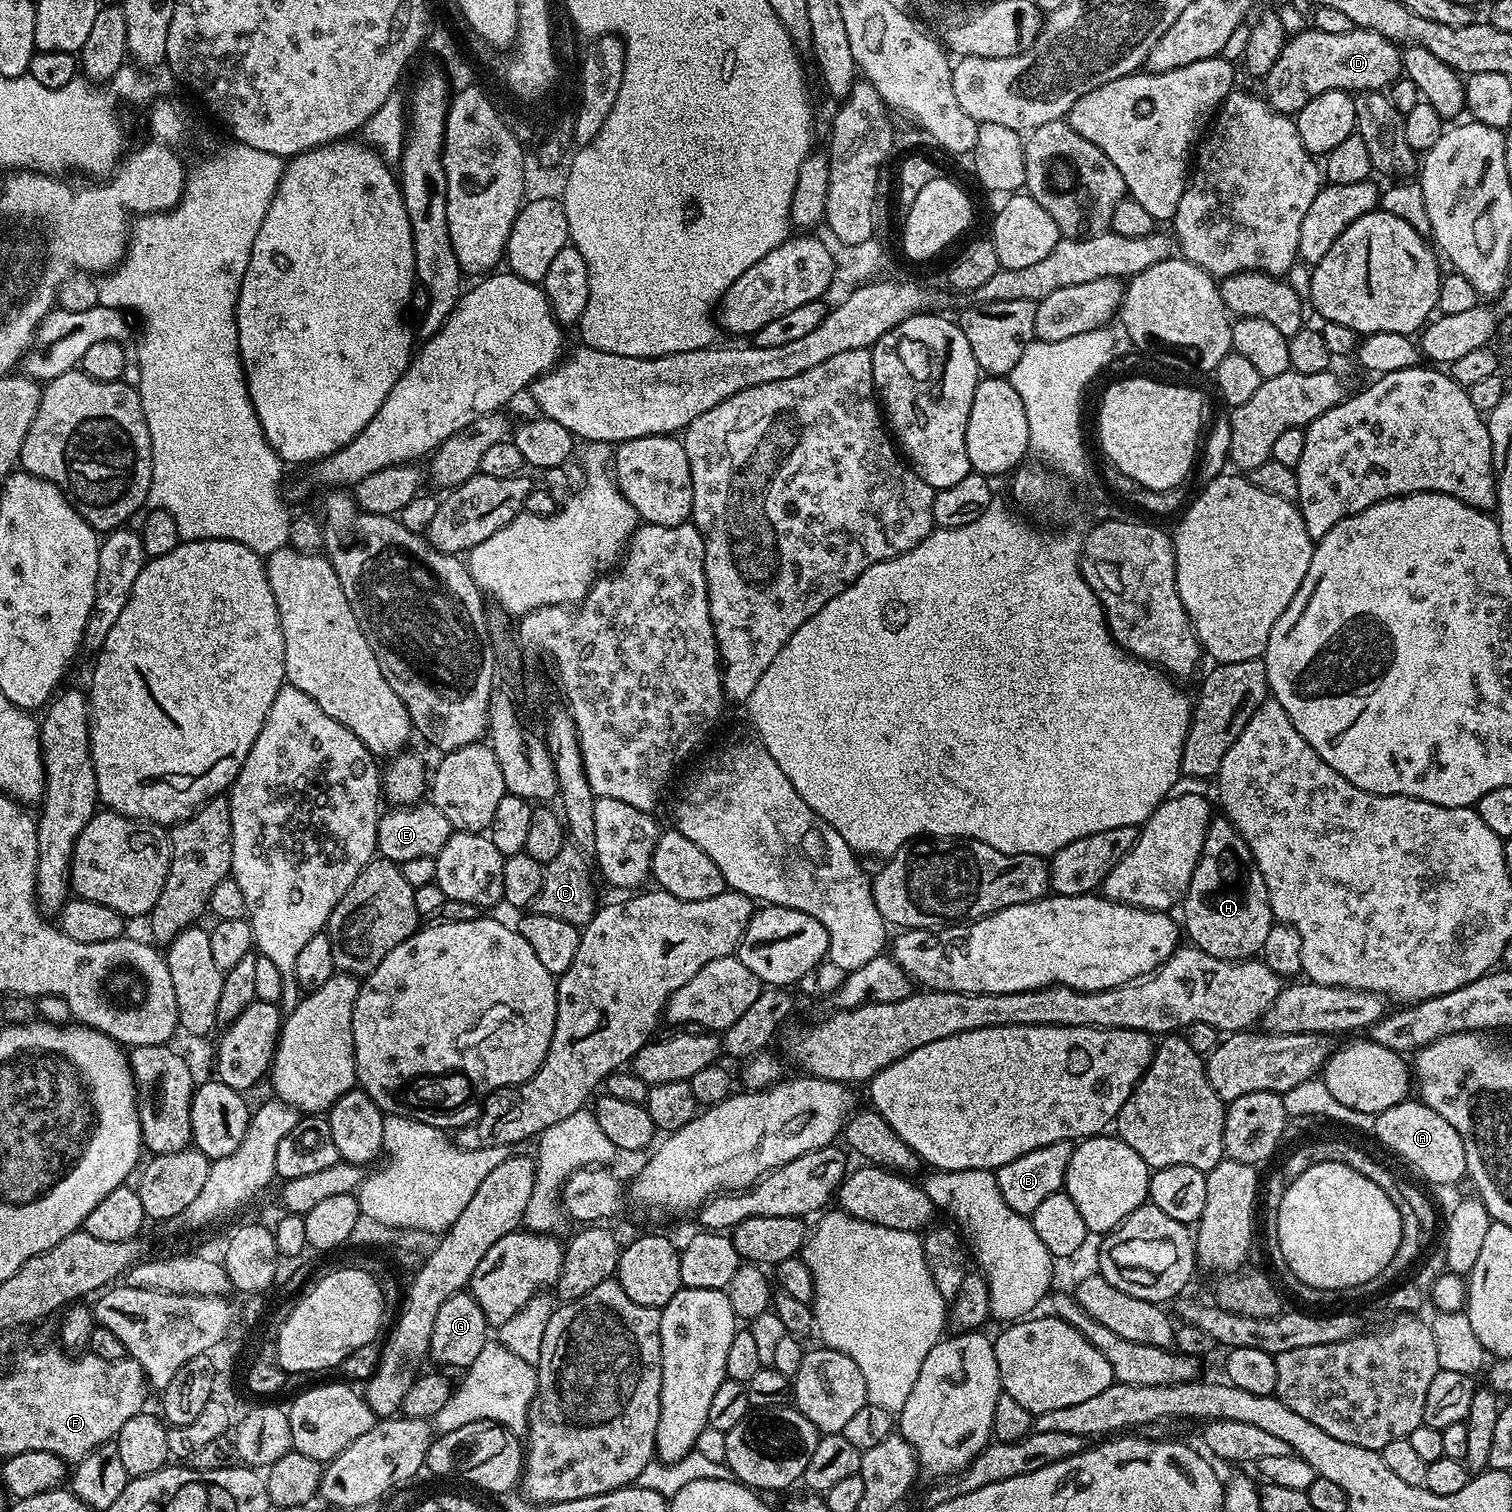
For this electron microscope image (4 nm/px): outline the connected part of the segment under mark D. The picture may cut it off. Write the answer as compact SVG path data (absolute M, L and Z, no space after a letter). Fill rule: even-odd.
M1309 27L1296 35L1289 35L1267 75L1266 99L1275 112L1295 114L1318 94L1338 90L1359 94L1387 89L1401 79L1404 70L1401 49L1393 40L1382 38L1369 28L1352 27L1346 34L1322 34Z

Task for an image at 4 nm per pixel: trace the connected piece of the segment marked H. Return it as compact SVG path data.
M1227 818L1212 819L1206 830L1206 842L1202 846L1198 866L1194 866L1194 878L1190 878L1190 886L1182 901L1183 908L1182 928L1187 939L1189 936L1192 939L1189 941L1206 954L1223 960L1250 960L1263 953L1266 934L1270 934L1270 926L1274 923L1270 894L1266 894L1266 882L1262 882L1262 874L1250 854L1250 846L1246 846L1242 834L1238 834Z

